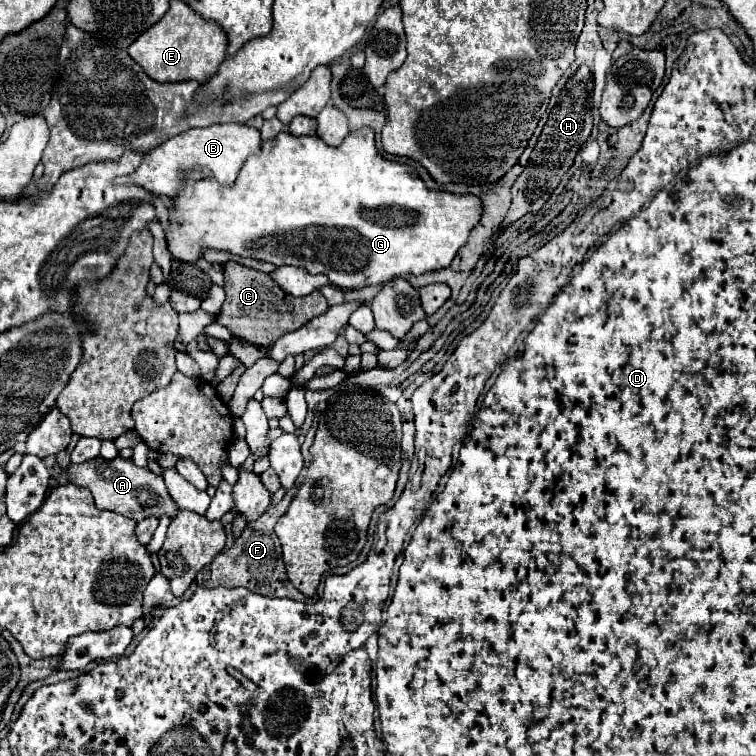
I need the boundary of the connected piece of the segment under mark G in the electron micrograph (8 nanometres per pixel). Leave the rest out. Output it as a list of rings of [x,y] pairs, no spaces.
[[[362,127],[350,133],[340,147],[330,147],[324,141],[320,141],[320,137],[316,135],[314,137],[292,137],[286,131],[282,131],[274,139],[262,141],[260,157],[248,157],[248,161],[242,165],[232,187],[222,187],[216,181],[212,181],[212,177],[190,177],[180,197],[174,197],[174,211],[170,211],[170,233],[166,235],[166,239],[168,239],[168,249],[172,257],[180,261],[196,263],[198,257],[202,255],[202,249],[224,249],[240,257],[254,257],[254,259],[268,261],[274,265],[294,265],[294,267],[304,267],[310,273],[322,273],[330,279],[332,285],[340,287],[342,291],[348,291],[348,289],[364,289],[368,285],[382,285],[382,283],[388,283],[392,277],[422,275],[428,271],[438,271],[438,269],[448,267],[452,259],[458,255],[460,247],[466,245],[470,231],[480,223],[480,217],[482,217],[480,197],[472,193],[456,195],[450,191],[432,191],[424,185],[424,181],[418,177],[414,167],[384,159],[374,145],[374,131],[370,127]]]

